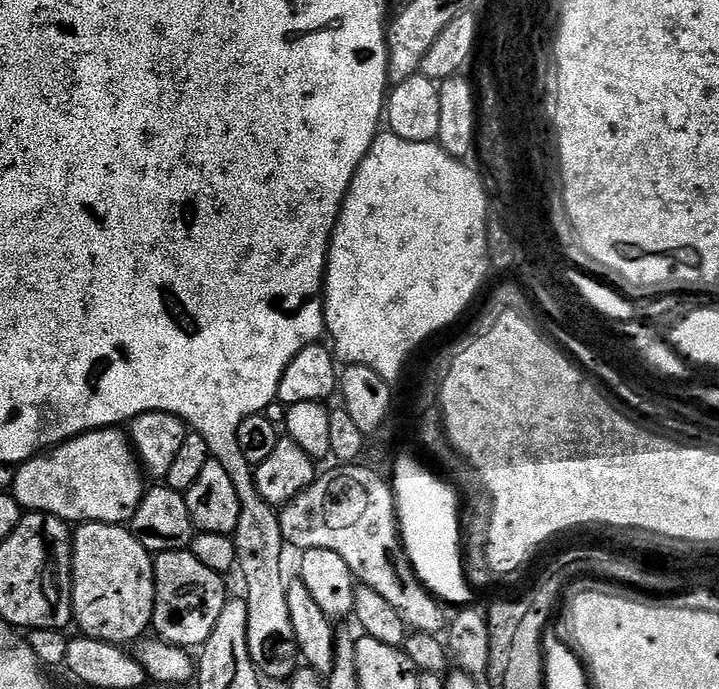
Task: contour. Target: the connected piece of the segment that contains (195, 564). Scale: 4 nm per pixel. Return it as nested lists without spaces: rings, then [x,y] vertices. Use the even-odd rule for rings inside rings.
[[[191,550],[183,552],[161,552],[155,557],[156,605],[152,611],[151,627],[156,628],[159,639],[177,644],[179,648],[199,649],[210,638],[214,622],[222,615],[222,606],[230,599],[224,589],[225,577],[219,572],[202,566]]]

